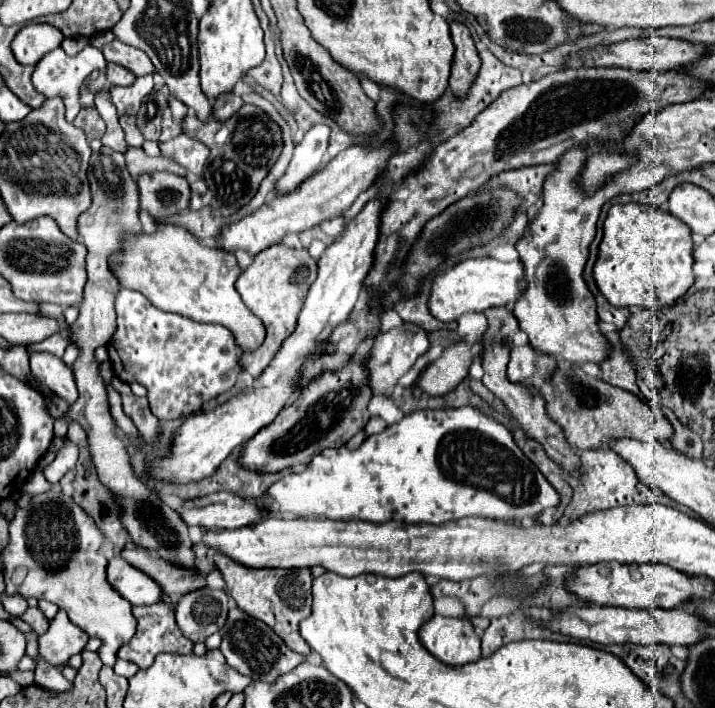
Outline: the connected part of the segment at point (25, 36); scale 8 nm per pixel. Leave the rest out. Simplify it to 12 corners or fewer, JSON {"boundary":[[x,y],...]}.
{"boundary":[[46,23],[24,25],[12,41],[22,65],[36,65],[64,35]]}

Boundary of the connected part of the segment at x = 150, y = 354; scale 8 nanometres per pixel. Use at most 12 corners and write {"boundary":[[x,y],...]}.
{"boundary":[[116,295],[107,344],[158,419],[196,415],[234,387],[224,325]]}

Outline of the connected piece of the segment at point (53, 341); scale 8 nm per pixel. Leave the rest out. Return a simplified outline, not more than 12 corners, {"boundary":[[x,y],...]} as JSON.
{"boundary":[[60,333],[42,343],[26,345],[28,355],[52,353],[64,355],[64,339]]}

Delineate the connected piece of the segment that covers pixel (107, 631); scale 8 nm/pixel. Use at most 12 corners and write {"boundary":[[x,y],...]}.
{"boundary":[[62,491],[32,497],[1,554],[6,595],[46,599],[114,665],[136,633],[104,535]]}

